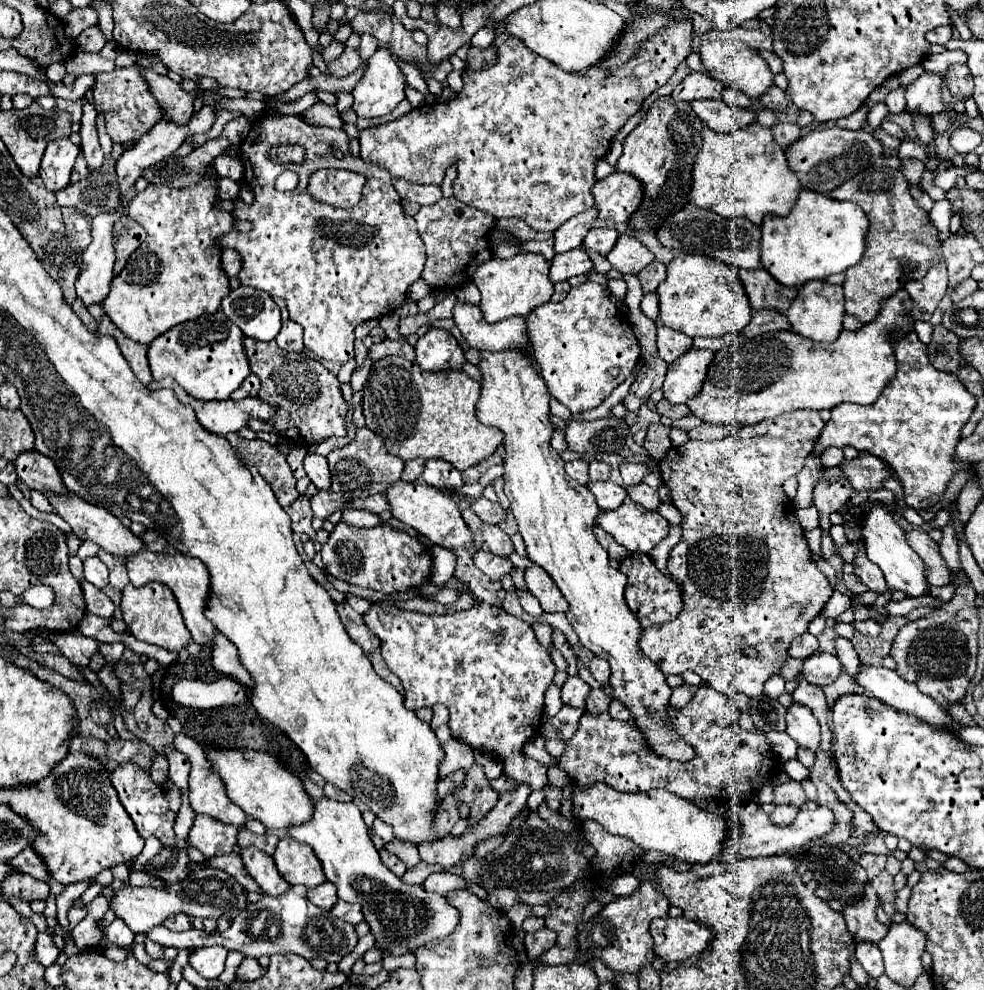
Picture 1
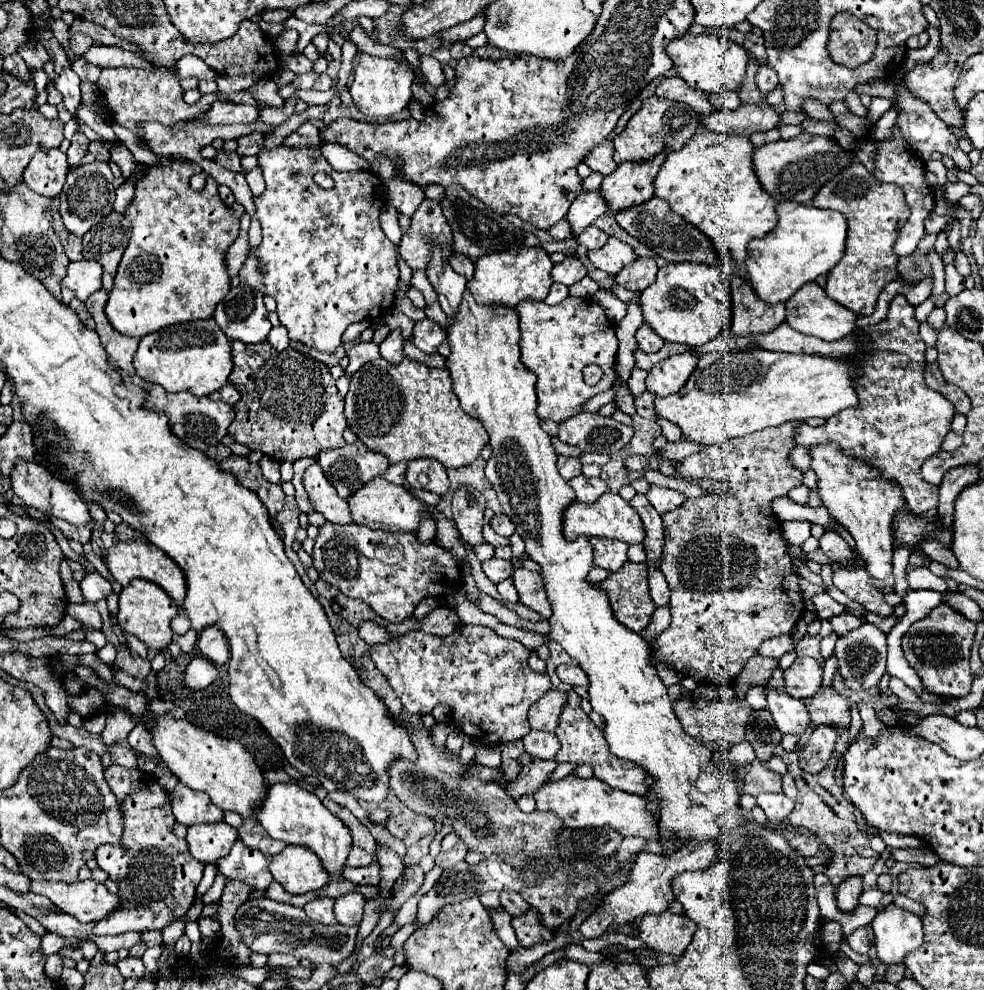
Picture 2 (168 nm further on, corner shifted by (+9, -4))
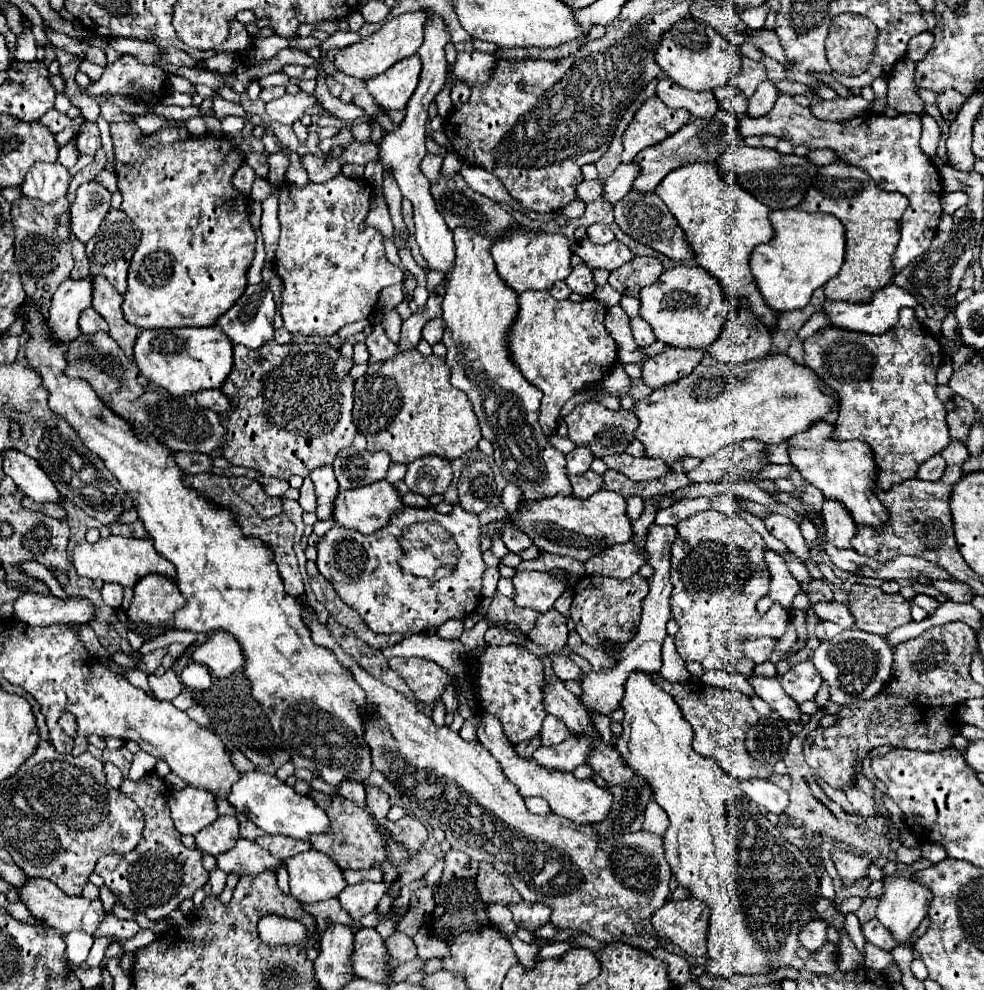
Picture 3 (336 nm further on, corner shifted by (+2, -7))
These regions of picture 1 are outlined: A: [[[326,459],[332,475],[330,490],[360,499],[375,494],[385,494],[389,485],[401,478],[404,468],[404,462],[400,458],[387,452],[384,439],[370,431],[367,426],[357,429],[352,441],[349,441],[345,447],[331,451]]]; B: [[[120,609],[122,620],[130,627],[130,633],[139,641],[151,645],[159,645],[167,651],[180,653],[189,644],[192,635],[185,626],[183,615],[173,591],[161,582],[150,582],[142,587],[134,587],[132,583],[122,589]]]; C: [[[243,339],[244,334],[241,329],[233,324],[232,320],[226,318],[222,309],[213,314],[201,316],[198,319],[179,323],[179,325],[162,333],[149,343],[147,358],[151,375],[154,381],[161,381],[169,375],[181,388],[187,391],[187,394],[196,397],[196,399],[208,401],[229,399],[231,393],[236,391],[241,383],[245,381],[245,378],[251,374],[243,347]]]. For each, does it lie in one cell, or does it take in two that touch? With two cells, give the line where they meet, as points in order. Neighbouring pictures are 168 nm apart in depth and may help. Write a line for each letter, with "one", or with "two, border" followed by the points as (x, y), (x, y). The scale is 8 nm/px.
A: one
B: one
C: one

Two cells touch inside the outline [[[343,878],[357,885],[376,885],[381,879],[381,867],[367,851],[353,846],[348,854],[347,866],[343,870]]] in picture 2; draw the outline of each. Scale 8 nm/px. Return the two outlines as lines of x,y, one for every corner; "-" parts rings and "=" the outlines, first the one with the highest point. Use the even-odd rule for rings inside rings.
353,846
348,854
347,867
358,868
363,865
369,865
374,861
373,857
367,855
367,851
361,849
361,847
=
372,861
369,865
358,868
346,866
343,870
343,878
360,886
377,886
381,879
381,867
379,867
377,861

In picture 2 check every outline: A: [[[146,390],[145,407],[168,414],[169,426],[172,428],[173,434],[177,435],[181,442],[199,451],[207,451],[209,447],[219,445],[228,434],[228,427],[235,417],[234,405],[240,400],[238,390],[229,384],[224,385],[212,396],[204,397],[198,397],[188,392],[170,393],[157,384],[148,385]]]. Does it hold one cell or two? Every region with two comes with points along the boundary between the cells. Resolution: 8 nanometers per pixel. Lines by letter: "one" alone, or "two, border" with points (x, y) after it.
A: two, border (209, 398), (223, 400), (233, 406)

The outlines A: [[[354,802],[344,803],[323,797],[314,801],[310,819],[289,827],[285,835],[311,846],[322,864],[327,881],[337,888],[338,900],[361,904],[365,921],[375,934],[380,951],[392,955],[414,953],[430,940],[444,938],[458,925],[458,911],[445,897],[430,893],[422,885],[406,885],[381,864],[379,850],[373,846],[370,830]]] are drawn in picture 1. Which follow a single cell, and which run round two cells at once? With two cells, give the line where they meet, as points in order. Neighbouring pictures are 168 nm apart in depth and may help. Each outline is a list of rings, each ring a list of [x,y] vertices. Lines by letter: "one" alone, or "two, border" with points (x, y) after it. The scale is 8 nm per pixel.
A: one

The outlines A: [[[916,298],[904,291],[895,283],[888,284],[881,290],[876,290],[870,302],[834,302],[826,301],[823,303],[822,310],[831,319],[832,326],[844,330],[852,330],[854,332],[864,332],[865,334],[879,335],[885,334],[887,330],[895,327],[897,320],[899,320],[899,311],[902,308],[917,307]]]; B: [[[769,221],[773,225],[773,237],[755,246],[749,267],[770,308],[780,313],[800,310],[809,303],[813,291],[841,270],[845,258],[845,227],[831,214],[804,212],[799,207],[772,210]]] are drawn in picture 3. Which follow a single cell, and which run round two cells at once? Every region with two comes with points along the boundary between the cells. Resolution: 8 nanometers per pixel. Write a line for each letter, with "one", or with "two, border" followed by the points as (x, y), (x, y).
A: one
B: one

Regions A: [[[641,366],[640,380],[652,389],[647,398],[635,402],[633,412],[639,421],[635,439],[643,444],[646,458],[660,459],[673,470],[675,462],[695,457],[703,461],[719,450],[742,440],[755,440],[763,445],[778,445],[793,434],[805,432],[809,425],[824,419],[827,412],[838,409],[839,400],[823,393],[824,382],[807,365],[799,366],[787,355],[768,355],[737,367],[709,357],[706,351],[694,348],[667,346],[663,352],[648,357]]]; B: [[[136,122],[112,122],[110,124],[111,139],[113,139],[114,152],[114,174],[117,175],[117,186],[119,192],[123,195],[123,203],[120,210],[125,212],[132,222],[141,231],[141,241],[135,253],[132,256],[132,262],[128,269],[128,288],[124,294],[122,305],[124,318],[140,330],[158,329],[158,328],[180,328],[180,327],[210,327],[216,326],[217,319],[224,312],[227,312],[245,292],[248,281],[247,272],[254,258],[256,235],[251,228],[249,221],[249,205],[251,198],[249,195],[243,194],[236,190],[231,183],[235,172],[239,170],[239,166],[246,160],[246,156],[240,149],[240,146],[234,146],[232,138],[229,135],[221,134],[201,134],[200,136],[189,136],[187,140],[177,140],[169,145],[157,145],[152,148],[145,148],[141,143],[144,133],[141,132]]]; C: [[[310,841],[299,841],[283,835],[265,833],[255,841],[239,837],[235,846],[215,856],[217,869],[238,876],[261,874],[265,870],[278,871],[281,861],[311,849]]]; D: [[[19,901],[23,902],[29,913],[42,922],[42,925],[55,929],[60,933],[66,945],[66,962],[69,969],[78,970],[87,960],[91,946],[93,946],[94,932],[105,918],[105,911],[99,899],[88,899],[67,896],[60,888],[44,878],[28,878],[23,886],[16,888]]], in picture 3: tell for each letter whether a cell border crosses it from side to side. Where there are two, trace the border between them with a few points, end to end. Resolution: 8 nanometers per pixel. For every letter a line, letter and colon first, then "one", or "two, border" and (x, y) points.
A: two, border (706, 353), (687, 375), (669, 384), (652, 389)
B: one
C: two, border (254, 841), (268, 851), (281, 860)
D: two, border (62, 935), (81, 928), (92, 935)

